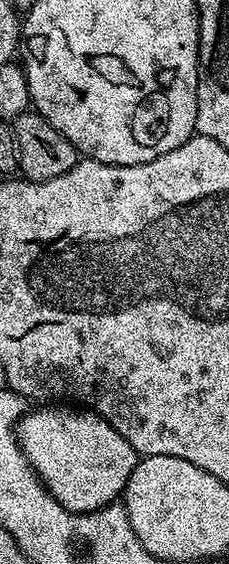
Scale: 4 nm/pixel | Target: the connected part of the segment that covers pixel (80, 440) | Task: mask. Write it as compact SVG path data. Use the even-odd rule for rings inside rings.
M39 406L34 410L28 410L23 413L21 423L17 428L17 435L19 438L19 445L25 454L25 458L31 463L31 469L38 474L40 482L47 487L47 492L53 498L57 498L57 502L61 502L61 506L70 512L92 512L98 508L103 508L106 504L116 503L122 497L126 490L126 482L129 480L137 461L137 453L133 450L133 446L129 446L129 442L125 438L121 438L121 434L117 434L117 430L113 427L107 419L99 416L97 413L88 410L83 406Z

